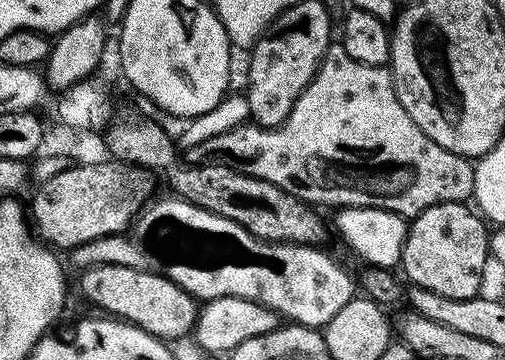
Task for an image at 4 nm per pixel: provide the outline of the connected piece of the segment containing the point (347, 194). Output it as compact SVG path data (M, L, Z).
M332 43L315 72L315 78L293 103L293 111L282 125L264 129L262 125L244 123L231 130L204 139L185 150L188 165L224 165L245 175L265 179L289 191L308 205L335 205L344 209L384 209L404 219L415 217L437 203L466 202L475 192L475 166L468 158L445 151L401 107L393 87L390 68L357 63L341 43Z

